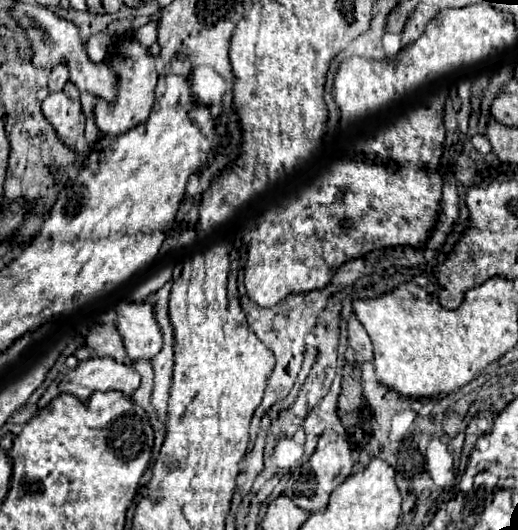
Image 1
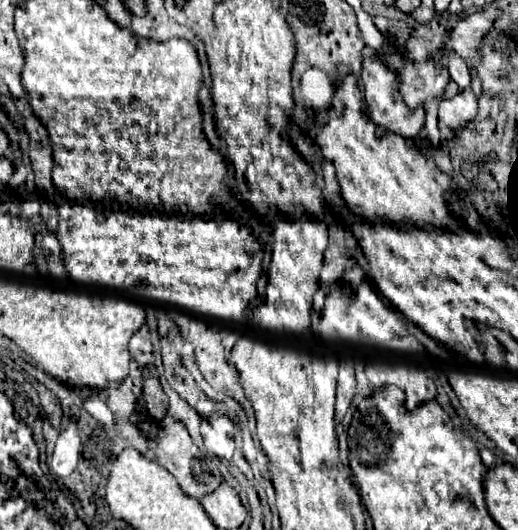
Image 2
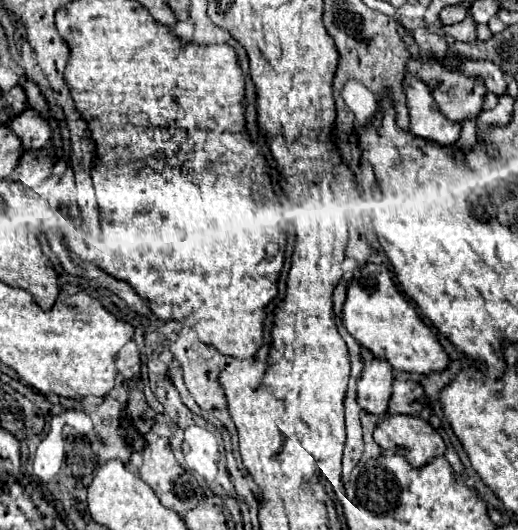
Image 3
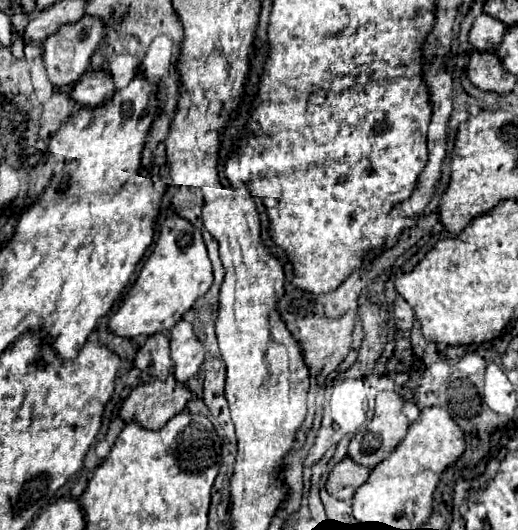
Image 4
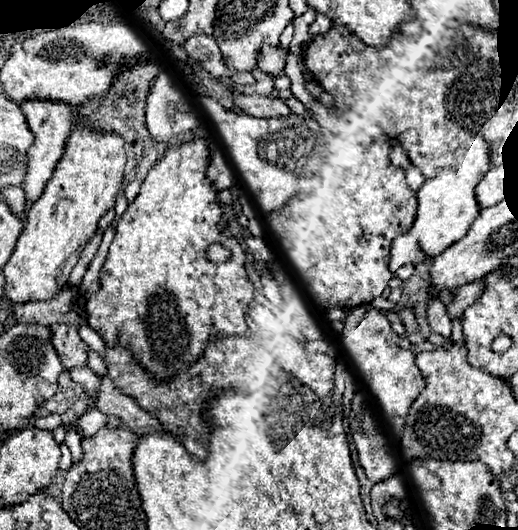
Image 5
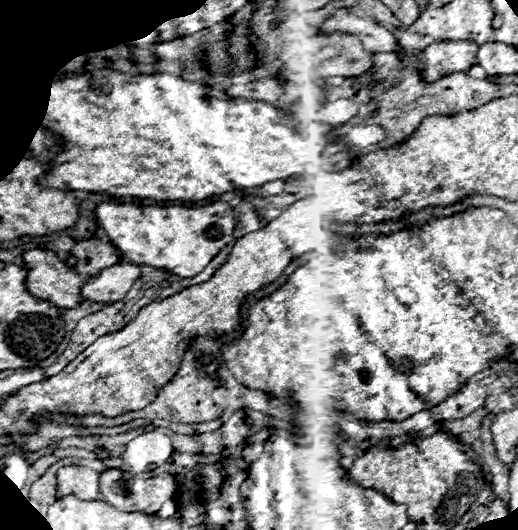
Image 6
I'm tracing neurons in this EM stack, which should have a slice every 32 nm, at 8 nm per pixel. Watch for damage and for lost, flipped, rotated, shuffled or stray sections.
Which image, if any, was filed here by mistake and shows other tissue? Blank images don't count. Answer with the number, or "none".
5

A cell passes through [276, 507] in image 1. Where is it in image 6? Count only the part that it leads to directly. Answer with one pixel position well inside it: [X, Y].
[84, 483]

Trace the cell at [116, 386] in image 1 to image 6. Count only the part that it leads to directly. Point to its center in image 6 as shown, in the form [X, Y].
[49, 278]

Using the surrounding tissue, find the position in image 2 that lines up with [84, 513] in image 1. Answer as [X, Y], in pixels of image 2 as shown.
[411, 523]

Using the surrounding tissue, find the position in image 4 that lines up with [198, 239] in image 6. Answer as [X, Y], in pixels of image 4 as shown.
[184, 258]

